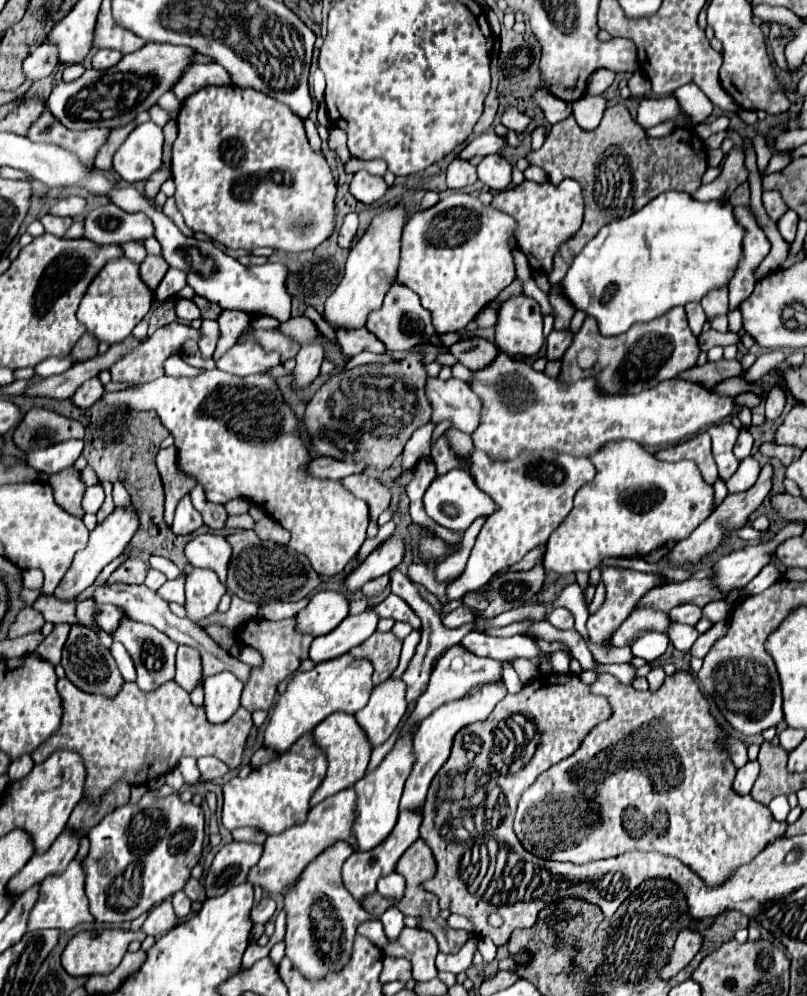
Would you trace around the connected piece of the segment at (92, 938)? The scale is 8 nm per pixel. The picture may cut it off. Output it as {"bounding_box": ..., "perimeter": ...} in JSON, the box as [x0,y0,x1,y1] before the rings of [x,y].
{"bounding_box":[61,930,146,976],"perimeter":[[[101,930],[101,932],[79,932],[73,936],[67,944],[67,948],[61,954],[61,966],[69,976],[93,976],[93,974],[109,974],[113,972],[119,962],[123,960],[129,942],[139,940],[142,942],[146,938],[142,930],[135,932],[125,932],[125,930]]]}

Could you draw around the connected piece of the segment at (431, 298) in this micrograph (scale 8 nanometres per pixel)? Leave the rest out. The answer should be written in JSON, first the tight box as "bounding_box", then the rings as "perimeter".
{"bounding_box":[397,192,515,336],"perimeter":[[[455,192],[429,210],[419,210],[413,214],[403,230],[401,262],[397,282],[411,288],[419,298],[425,310],[431,312],[431,324],[439,336],[449,332],[463,330],[497,294],[507,288],[515,278],[515,262],[511,254],[509,240],[515,238],[515,220],[491,206],[479,202],[471,194]]]}

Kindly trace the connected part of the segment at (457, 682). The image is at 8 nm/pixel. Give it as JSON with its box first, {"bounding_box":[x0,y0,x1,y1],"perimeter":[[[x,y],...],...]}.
{"bounding_box":[405,644,503,730],"perimeter":[[[459,644],[453,646],[453,648],[449,648],[439,658],[439,662],[437,662],[437,666],[435,666],[435,670],[431,674],[429,686],[423,692],[423,696],[419,696],[417,706],[411,712],[405,730],[409,730],[409,728],[415,730],[419,726],[419,722],[425,716],[429,716],[433,710],[437,710],[441,704],[451,702],[451,700],[459,700],[459,698],[467,696],[475,686],[489,684],[489,682],[497,682],[497,680],[501,680],[501,676],[503,676],[503,662],[499,662],[499,660],[479,660],[477,656],[471,656],[471,652],[459,652]]]}

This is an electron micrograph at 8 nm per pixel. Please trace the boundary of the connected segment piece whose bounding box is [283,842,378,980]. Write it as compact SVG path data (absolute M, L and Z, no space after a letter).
M335 844L327 848L315 862L311 862L299 878L299 884L285 896L287 934L285 956L303 972L303 976L317 980L327 972L343 968L351 956L353 938L359 922L378 919L363 910L363 906L345 890L341 882L341 864L353 854L349 844Z

